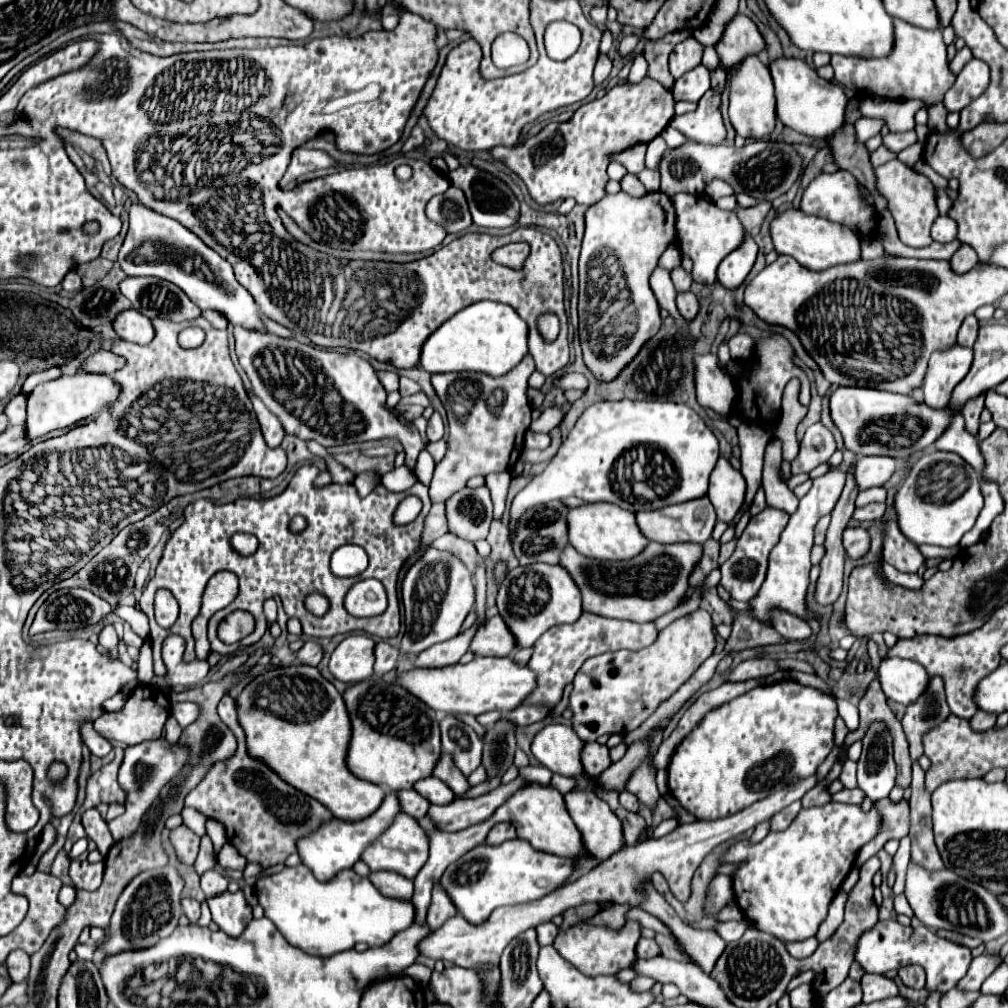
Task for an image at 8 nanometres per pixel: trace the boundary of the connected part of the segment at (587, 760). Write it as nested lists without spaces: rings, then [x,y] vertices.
[[[585,743],[583,751],[581,751],[581,763],[583,763],[583,771],[591,777],[599,777],[609,765],[609,749],[607,745],[599,745],[599,743]]]

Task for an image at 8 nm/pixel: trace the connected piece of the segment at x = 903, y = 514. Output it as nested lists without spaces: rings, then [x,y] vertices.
[[[933,451],[923,455],[911,469],[909,477],[895,495],[895,511],[899,529],[915,545],[929,543],[939,547],[955,547],[961,537],[971,531],[983,507],[979,491],[979,475],[955,453]]]

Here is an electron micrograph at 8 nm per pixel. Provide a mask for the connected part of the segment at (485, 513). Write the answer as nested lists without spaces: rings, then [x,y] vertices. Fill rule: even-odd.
[[[461,489],[447,501],[447,521],[449,531],[457,537],[477,541],[485,539],[489,533],[489,525],[493,521],[493,503],[489,489]]]

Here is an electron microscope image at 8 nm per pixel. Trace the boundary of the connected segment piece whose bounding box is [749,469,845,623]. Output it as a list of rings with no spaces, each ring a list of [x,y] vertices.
[[[839,469],[827,471],[823,477],[813,481],[811,491],[799,501],[797,511],[791,515],[785,531],[781,533],[779,543],[773,547],[769,555],[769,569],[767,569],[767,579],[763,581],[763,587],[759,589],[759,595],[749,601],[751,607],[751,617],[763,623],[771,621],[771,611],[787,611],[789,615],[795,615],[803,621],[815,619],[815,615],[807,607],[807,589],[809,589],[809,571],[811,571],[811,547],[813,547],[813,529],[817,521],[831,513],[835,503],[839,501],[839,495],[845,485],[845,473]]]

